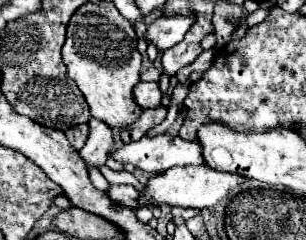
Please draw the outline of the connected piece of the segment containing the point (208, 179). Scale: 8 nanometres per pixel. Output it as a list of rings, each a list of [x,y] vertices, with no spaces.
[[[184,165],[184,167],[172,167],[160,175],[154,175],[146,181],[144,191],[140,191],[138,207],[156,207],[156,205],[170,205],[170,207],[192,207],[192,209],[204,209],[214,207],[220,201],[232,199],[234,193],[238,193],[238,187],[246,183],[246,177],[216,171],[208,165]]]

